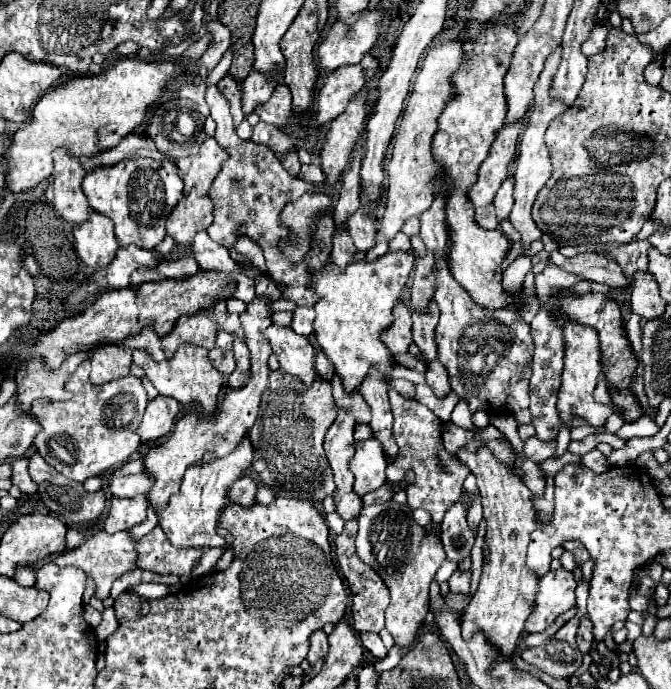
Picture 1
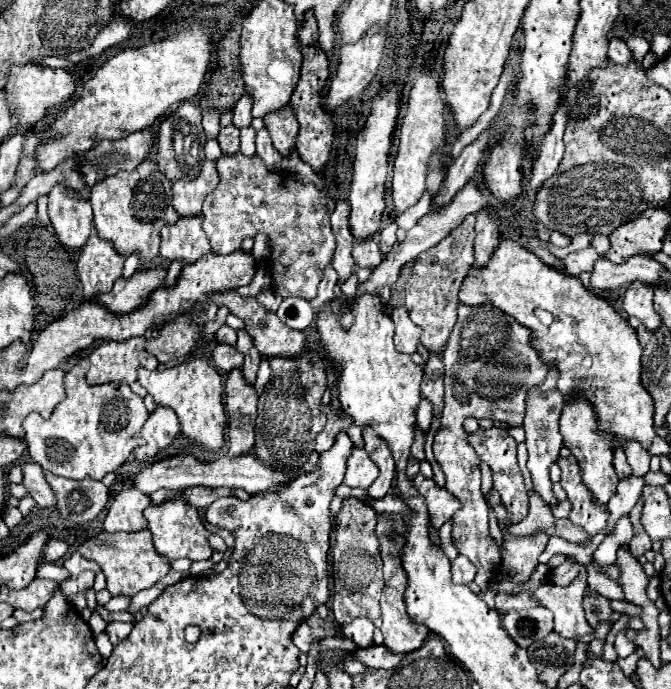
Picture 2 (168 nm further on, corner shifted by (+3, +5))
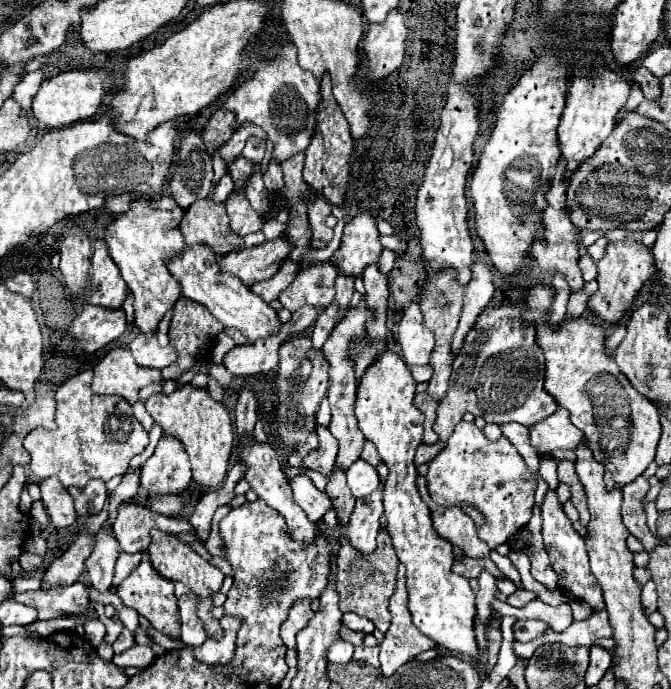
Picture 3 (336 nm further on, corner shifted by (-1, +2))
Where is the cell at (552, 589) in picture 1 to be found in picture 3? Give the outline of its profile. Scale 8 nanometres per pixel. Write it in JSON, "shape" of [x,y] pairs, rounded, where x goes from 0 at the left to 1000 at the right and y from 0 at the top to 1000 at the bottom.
{"shape":[[[826,713],[814,716],[814,721],[811,721],[811,730],[808,730],[808,753],[811,753],[811,762],[808,762],[811,791],[814,791],[814,800],[820,806],[823,826],[832,835],[832,852],[841,855],[844,861],[855,864],[858,872],[876,875],[885,887],[903,884],[900,869],[897,869],[897,858],[894,858],[894,849],[888,846],[888,840],[882,840],[882,829],[876,823],[876,806],[873,806],[870,782],[858,774],[858,768],[852,765],[849,753],[838,742],[838,736],[832,733],[832,721],[829,721]]]}

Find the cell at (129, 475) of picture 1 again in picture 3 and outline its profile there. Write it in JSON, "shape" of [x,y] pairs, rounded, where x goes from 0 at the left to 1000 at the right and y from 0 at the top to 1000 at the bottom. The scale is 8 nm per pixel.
{"shape":[[[441,689],[429,701],[435,707],[438,727],[456,742],[456,747],[465,759],[474,759],[483,750],[483,745],[498,736],[492,721],[483,713],[471,710],[459,689]]]}

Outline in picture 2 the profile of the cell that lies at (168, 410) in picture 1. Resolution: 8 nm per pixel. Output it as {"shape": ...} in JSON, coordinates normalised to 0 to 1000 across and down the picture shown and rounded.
{"shape":[[[232,589],[232,595],[224,598],[221,610],[209,624],[215,644],[200,650],[200,662],[212,671],[230,665],[232,659],[238,659],[256,644],[265,627],[268,627],[268,612],[262,598],[256,598],[256,592],[247,592],[247,589]]]}

